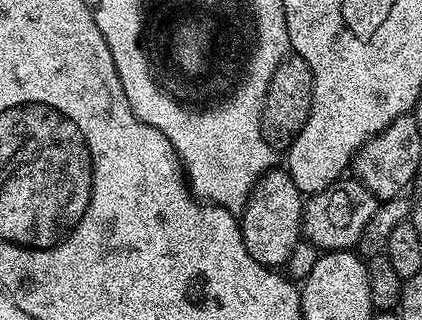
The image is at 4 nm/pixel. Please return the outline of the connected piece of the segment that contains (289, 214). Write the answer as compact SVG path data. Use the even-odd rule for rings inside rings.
M272 168L260 178L241 211L245 248L257 264L272 268L286 267L290 253L301 241L304 205L304 195L299 193L297 184L293 184L286 169Z

